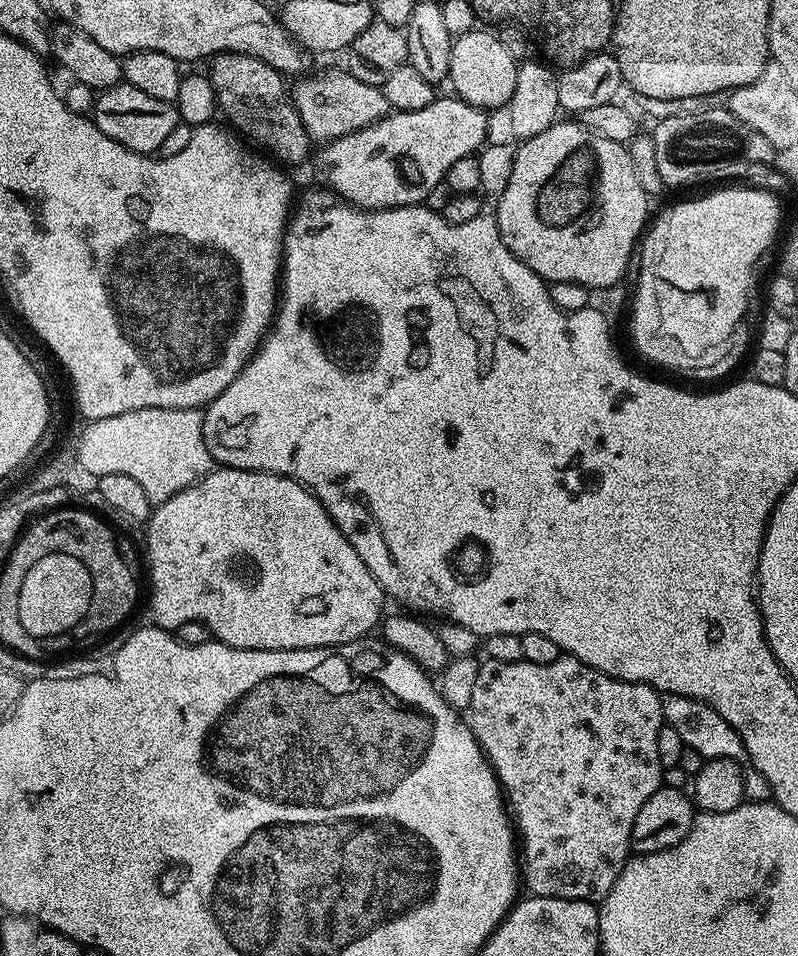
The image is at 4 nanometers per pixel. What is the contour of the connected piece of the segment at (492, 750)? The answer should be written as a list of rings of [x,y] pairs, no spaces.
[[[562,654],[554,662],[535,664],[529,660],[518,662],[498,662],[485,659],[474,678],[474,698],[470,698],[470,727],[480,743],[480,749],[492,763],[496,776],[500,779],[502,791],[510,805],[515,827],[518,829],[518,867],[522,884],[531,895],[557,896],[567,900],[590,900],[599,902],[610,894],[618,874],[630,858],[630,845],[634,818],[642,810],[642,802],[650,798],[662,786],[661,767],[658,762],[658,730],[665,727],[662,714],[661,693],[650,684],[639,684],[633,680],[619,680],[605,672],[586,666],[578,658]]]

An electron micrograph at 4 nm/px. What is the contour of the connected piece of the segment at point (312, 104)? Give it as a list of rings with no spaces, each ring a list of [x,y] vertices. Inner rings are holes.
[[[340,68],[315,72],[299,77],[295,81],[296,88],[294,84],[290,92],[292,103],[298,110],[298,118],[302,118],[302,126],[306,126],[308,131],[309,141],[316,143],[317,140],[317,145],[323,146],[346,134],[354,134],[389,115],[383,87],[362,82],[345,69],[344,72]]]

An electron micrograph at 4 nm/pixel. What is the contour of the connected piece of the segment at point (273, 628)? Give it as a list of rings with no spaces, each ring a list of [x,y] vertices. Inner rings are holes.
[[[217,467],[215,470],[197,480],[190,488],[183,488],[178,494],[174,494],[166,502],[155,505],[152,509],[152,515],[146,521],[146,529],[148,528],[148,576],[152,579],[152,616],[155,627],[167,628],[175,630],[178,626],[182,626],[182,622],[198,622],[203,624],[213,634],[213,637],[219,643],[229,644],[232,648],[253,648],[254,650],[294,650],[295,648],[333,648],[336,644],[351,644],[360,642],[365,639],[364,636],[372,627],[379,625],[382,620],[382,613],[385,611],[384,600],[386,601],[386,593],[380,586],[377,573],[372,573],[373,569],[366,562],[362,562],[362,558],[358,558],[358,550],[354,550],[354,546],[350,546],[350,542],[342,534],[342,530],[330,518],[330,514],[322,506],[322,502],[309,489],[297,480],[291,480],[289,476],[279,476],[273,472],[251,472],[250,470],[242,470],[241,468],[225,468]]]

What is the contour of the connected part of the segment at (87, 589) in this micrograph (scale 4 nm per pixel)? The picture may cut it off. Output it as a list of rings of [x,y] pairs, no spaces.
[[[46,554],[46,558],[38,558],[38,562],[26,571],[20,593],[15,597],[17,618],[25,637],[45,638],[71,633],[72,628],[82,621],[82,616],[90,610],[92,579],[90,572],[86,570],[86,566],[82,566],[82,562],[78,562],[78,558],[70,558],[70,554]]]

